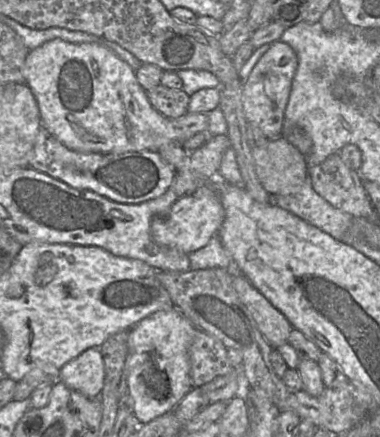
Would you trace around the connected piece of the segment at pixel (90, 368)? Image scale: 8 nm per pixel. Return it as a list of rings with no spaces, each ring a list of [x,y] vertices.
[[[88,348],[65,363],[59,370],[58,380],[88,398],[100,398],[105,368],[99,348]]]

